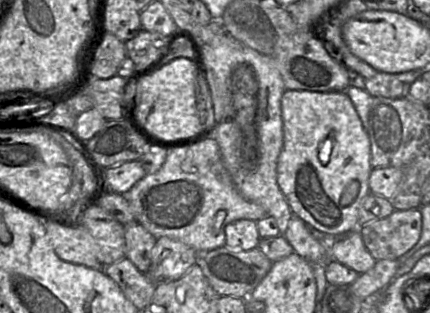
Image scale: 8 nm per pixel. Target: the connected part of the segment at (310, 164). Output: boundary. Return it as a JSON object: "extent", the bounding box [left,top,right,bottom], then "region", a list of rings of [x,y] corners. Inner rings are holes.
{"extent":[277,90,370,238],"region":[[[285,90],[281,97],[283,147],[277,160],[277,184],[292,213],[310,229],[329,238],[339,238],[358,228],[362,199],[369,194],[370,140],[350,98],[345,92]]]}

